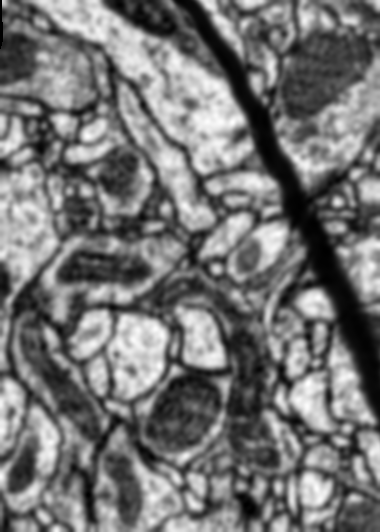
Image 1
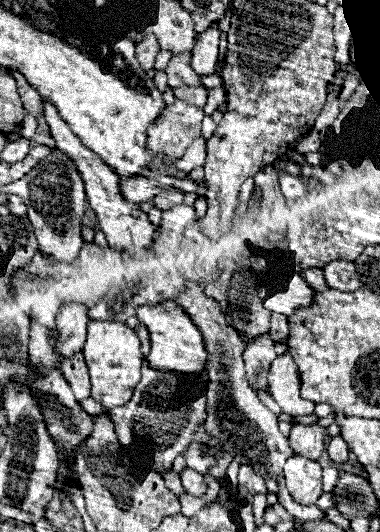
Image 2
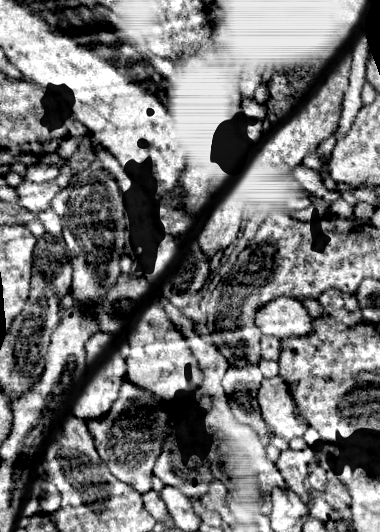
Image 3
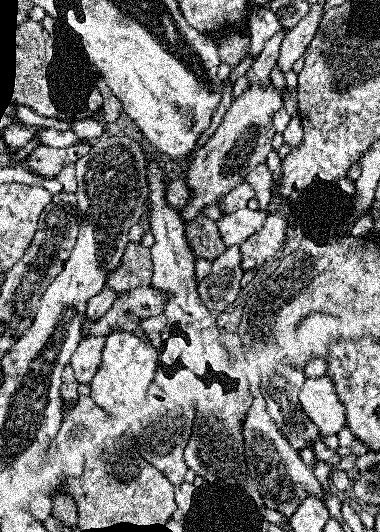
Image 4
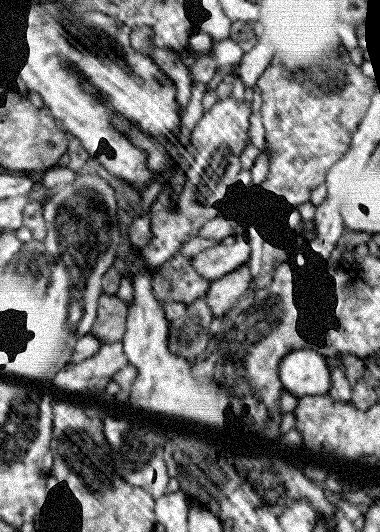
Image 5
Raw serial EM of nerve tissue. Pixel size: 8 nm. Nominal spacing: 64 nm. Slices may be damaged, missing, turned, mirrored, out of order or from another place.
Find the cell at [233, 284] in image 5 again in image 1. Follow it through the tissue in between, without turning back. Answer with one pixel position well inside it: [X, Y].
[334, 91]

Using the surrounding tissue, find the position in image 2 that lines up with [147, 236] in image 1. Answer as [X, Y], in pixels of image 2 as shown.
[83, 250]

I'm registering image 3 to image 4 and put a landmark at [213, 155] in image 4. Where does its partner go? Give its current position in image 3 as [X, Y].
[193, 179]

